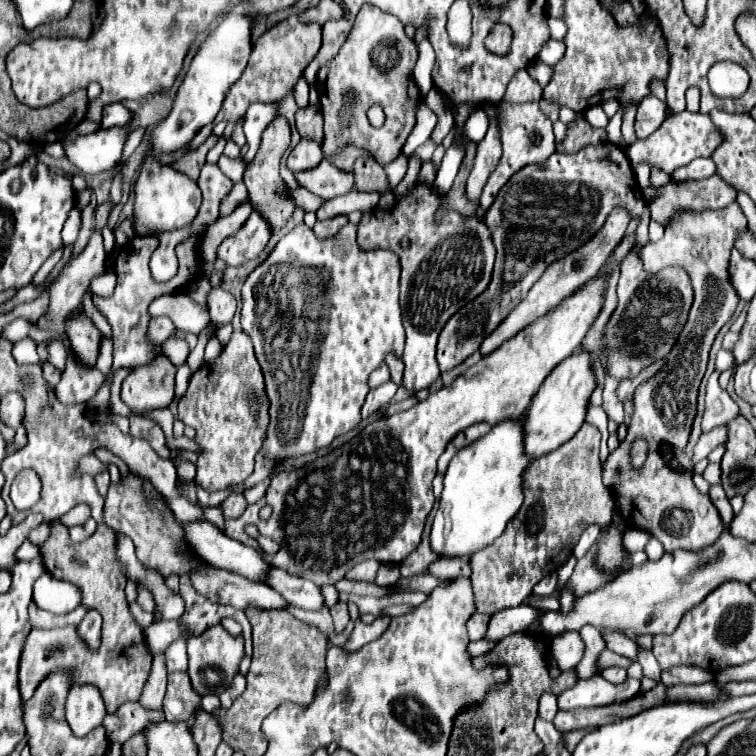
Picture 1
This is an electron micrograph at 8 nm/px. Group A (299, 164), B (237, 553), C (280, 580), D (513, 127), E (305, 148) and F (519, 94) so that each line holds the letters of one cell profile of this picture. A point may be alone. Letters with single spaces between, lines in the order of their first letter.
A E
B
C
D
F

